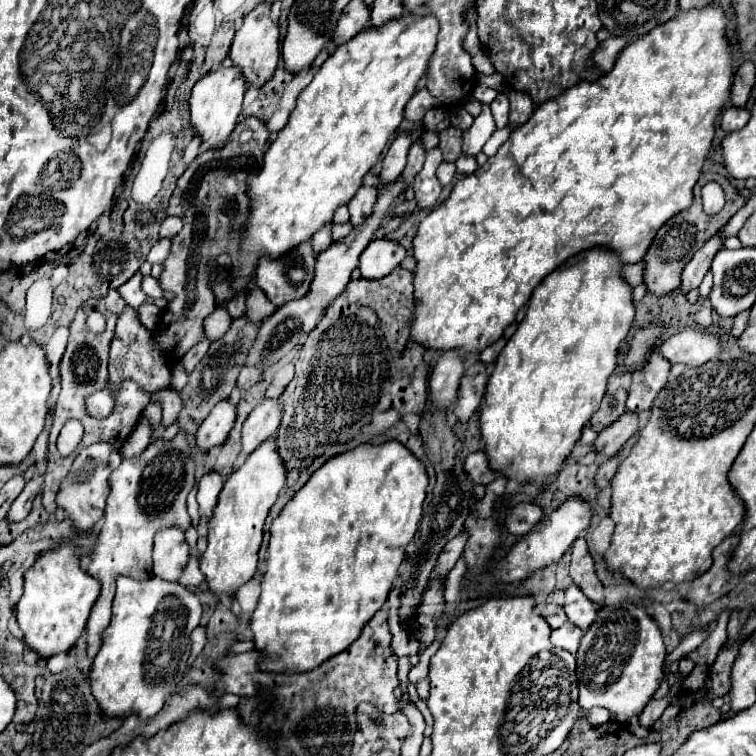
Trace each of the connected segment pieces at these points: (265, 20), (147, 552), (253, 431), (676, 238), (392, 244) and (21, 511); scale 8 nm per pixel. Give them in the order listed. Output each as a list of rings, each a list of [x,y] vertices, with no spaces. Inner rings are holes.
[[[261,3],[257,9],[253,9],[241,23],[241,27],[235,33],[233,45],[231,45],[231,61],[241,71],[245,85],[251,87],[263,87],[275,73],[277,61],[279,61],[279,27],[271,23],[269,17],[271,3]]]
[[[177,433],[173,441],[155,441],[141,453],[141,457],[123,459],[123,463],[109,477],[109,497],[105,507],[105,523],[101,527],[99,539],[89,555],[91,563],[87,573],[101,583],[101,593],[87,619],[87,655],[93,659],[99,651],[99,637],[109,625],[111,601],[115,593],[115,577],[127,575],[135,579],[151,577],[151,553],[153,537],[159,529],[177,527],[187,531],[191,527],[191,517],[187,513],[187,495],[195,485],[193,477],[191,447],[185,433]]]
[[[277,399],[261,401],[247,421],[243,423],[241,433],[241,461],[245,461],[263,441],[271,439],[281,423],[281,409]]]
[[[703,173],[703,175],[699,177],[699,181],[697,181],[693,193],[695,193],[693,205],[691,205],[689,209],[677,213],[675,217],[671,217],[671,219],[657,231],[657,235],[655,235],[655,239],[653,239],[653,243],[651,243],[651,247],[647,249],[647,253],[645,253],[645,257],[643,257],[643,263],[645,263],[643,281],[645,281],[645,285],[647,285],[647,293],[653,293],[653,295],[661,297],[661,295],[669,295],[669,293],[673,293],[675,289],[679,289],[679,287],[681,287],[681,273],[683,273],[685,265],[691,261],[693,253],[695,253],[697,249],[701,249],[701,245],[705,245],[705,241],[707,241],[713,233],[717,233],[719,229],[723,229],[723,227],[727,225],[727,221],[745,205],[745,199],[737,195],[735,187],[733,187],[725,177],[715,175],[715,173]],[[707,181],[717,181],[717,183],[723,187],[725,199],[727,199],[727,201],[725,201],[725,207],[723,207],[719,213],[715,213],[715,215],[707,215],[707,213],[703,211],[703,205],[701,205],[701,187],[703,187]]]
[[[393,239],[371,241],[359,257],[359,271],[363,279],[375,281],[387,277],[403,259],[407,251]]]
[[[29,481],[29,483],[25,485],[25,489],[23,489],[21,495],[13,501],[13,505],[11,505],[9,513],[7,513],[9,523],[23,521],[23,519],[29,515],[29,511],[31,511],[31,501],[33,501],[33,497],[37,495],[39,489],[41,489],[41,485],[39,485],[37,481]]]

